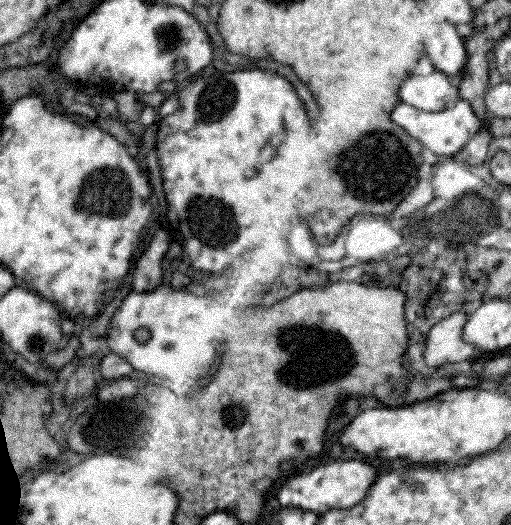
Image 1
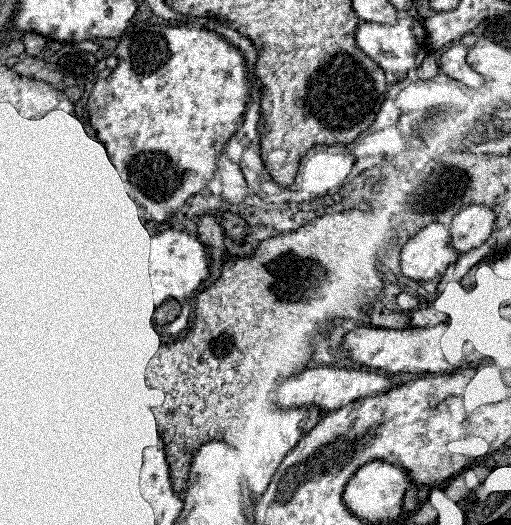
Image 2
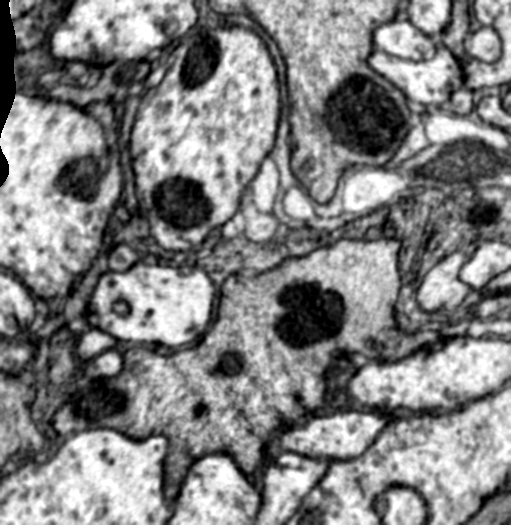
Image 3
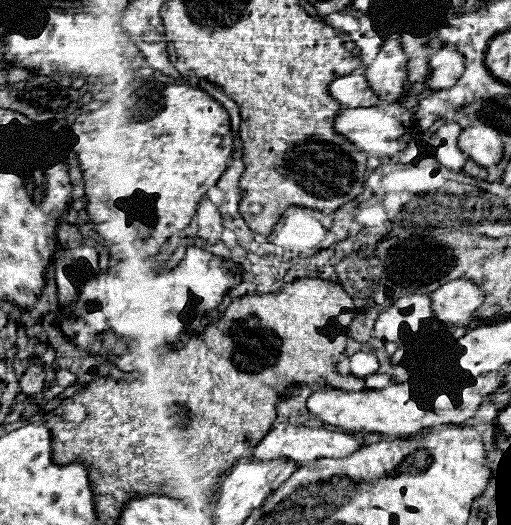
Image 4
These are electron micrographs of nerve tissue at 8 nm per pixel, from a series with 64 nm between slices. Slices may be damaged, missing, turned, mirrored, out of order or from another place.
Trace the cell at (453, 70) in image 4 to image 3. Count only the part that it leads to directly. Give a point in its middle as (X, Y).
(484, 45)

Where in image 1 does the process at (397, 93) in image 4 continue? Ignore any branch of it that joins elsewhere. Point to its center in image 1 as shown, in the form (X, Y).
(444, 49)

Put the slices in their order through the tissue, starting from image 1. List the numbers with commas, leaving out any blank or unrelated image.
1, 3, 2, 4

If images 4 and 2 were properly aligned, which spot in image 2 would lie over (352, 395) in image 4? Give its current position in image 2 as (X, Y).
(397, 333)

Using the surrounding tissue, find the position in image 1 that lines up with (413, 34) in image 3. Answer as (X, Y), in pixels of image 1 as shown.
(437, 86)

